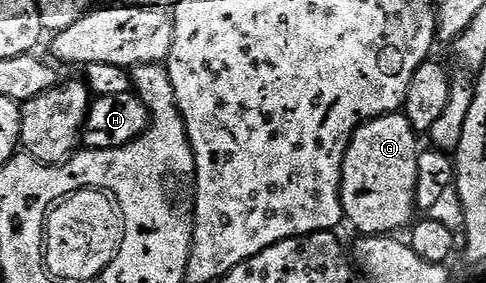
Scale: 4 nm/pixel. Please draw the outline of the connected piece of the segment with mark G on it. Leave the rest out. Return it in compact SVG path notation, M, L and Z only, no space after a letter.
M400 112L383 114L381 118L365 122L353 134L344 154L340 202L344 206L344 218L352 221L361 235L388 236L396 232L392 230L400 230L413 221L418 180L416 139L417 132Z

